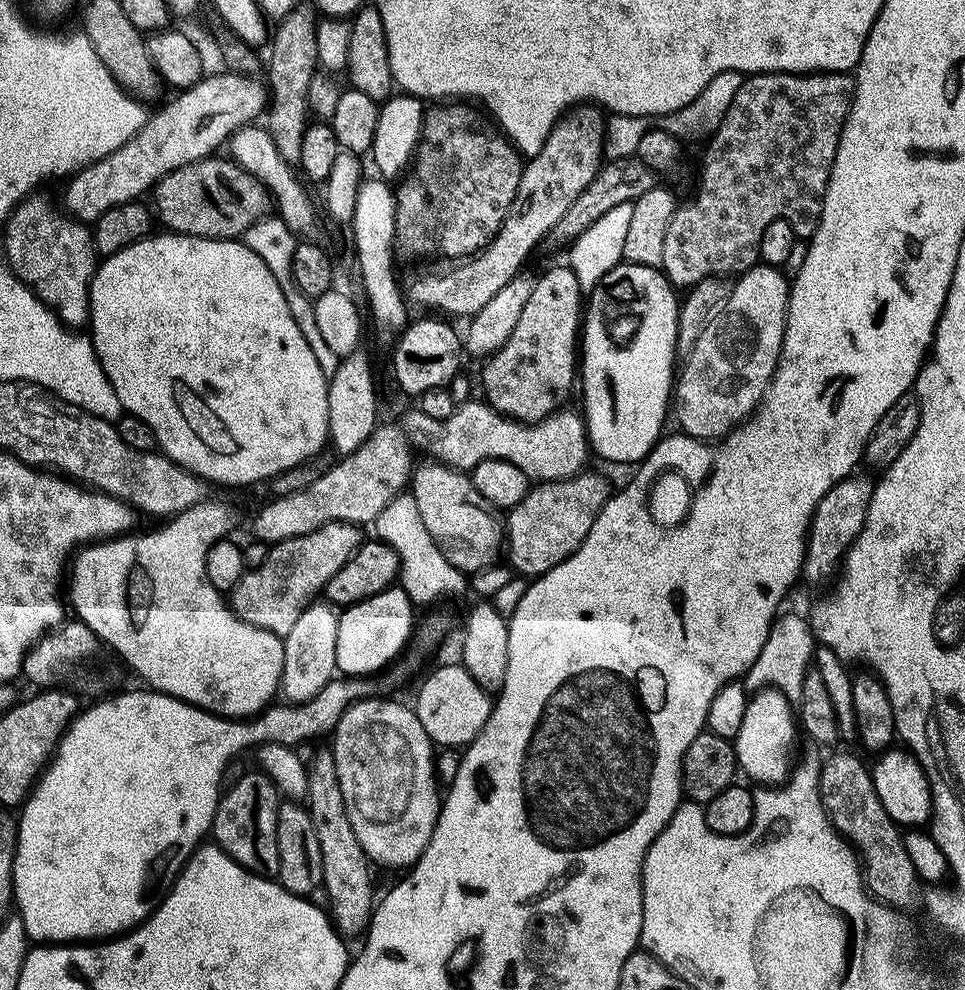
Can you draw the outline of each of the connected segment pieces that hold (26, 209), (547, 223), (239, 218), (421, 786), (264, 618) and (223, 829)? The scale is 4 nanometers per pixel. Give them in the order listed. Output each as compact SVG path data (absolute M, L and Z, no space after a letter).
M33 194L23 200L8 217L7 224L3 225L4 248L3 256L8 259L12 271L22 283L27 284L35 292L36 297L47 308L51 308L60 319L61 324L72 330L80 330L88 324L88 291L92 285L92 275L98 267L96 248L92 245L91 231L83 223L72 216L52 209L48 200L43 200L40 194Z
M577 106L561 116L552 128L542 150L525 163L524 173L518 182L518 194L506 210L506 218L498 234L475 256L452 262L449 268L437 272L424 272L406 284L406 296L413 304L424 308L437 308L437 313L471 318L506 286L514 277L521 275L528 255L545 239L551 237L554 226L562 222L562 214L574 206L574 198L594 182L604 155L604 125L606 116L599 107Z
M231 158L216 159L190 162L166 174L151 189L150 204L155 219L159 223L161 220L169 233L207 240L235 240L243 237L254 222L264 220L268 211L273 211L274 197L258 178L242 170Z
M369 698L359 700L357 704L349 706L346 714L342 714L335 733L331 737L333 740L330 744L330 751L334 754L334 762L338 766L338 782L342 786L342 798L346 798L346 814L350 818L350 826L354 826L354 835L357 836L358 842L364 853L367 854L369 861L373 865L381 864L384 868L407 870L416 863L416 859L426 850L426 846L430 842L430 834L438 822L442 792L441 789L440 792L436 789L436 760L432 757L432 751L434 751L432 739L428 737L426 730L422 730L422 722L418 722L415 711L409 705L407 708L406 705L399 704L396 700L388 699L392 698Z
M332 522L318 526L318 530L310 530L310 534L302 534L294 538L279 540L277 544L271 545L266 554L266 562L262 566L250 568L245 571L243 578L232 587L230 593L230 607L238 618L258 626L262 630L270 630L270 634L278 637L286 637L290 634L290 629L294 627L294 622L302 616L309 604L317 599L316 596L327 589L330 578L346 566L346 562L352 560L352 555L360 549L362 537L361 529L355 524L346 522Z
M249 770L242 778L238 778L238 782L234 782L232 788L227 789L227 791L221 795L218 806L216 807L216 813L214 814L214 822L212 823L212 831L210 833L211 839L227 856L234 858L234 862L238 862L246 871L269 878L278 877L278 814L276 811L280 809L281 803L282 796L278 791L274 780L261 770Z

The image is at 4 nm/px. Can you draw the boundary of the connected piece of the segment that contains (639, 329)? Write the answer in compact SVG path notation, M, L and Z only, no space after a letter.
M621 262L597 282L587 297L586 311L582 316L582 415L588 425L591 451L612 464L635 465L643 461L665 431L664 419L670 416L674 377L678 372L676 335L680 310L675 294L673 285L668 283L667 276L659 267Z

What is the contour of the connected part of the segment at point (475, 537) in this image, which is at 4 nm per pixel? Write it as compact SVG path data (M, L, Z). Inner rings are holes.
M439 462L427 463L413 471L410 495L418 502L418 514L422 514L423 525L437 543L438 550L463 574L495 565L506 544L506 524L501 513L475 488L467 471Z

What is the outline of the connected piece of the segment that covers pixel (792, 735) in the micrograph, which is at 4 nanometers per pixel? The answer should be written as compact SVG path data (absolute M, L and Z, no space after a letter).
M776 688L757 691L748 701L742 730L738 730L734 741L739 771L757 780L755 783L760 786L783 784L794 767L792 751L796 748L796 732L798 736L798 716L789 699Z

